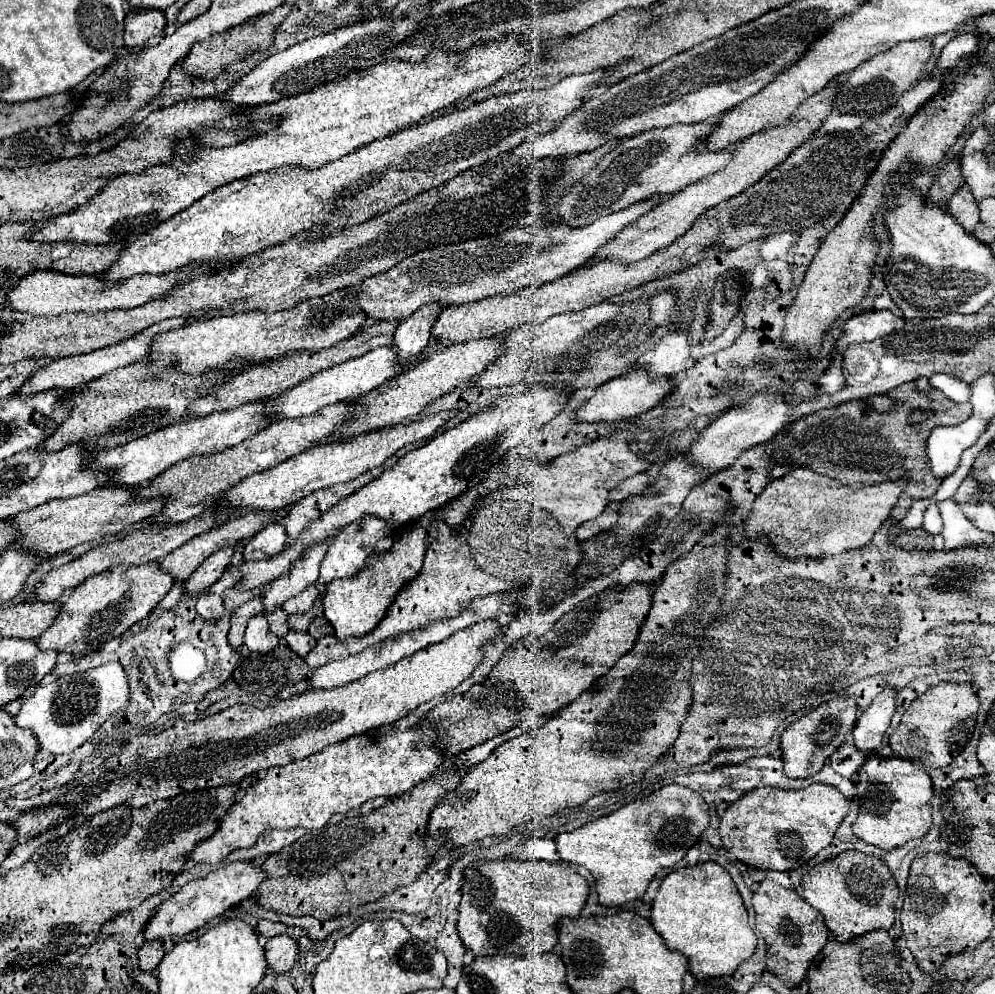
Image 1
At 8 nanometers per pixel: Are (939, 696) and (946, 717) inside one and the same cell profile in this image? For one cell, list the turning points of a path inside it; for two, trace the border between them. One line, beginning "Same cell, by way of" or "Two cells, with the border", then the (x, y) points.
Same cell, by way of (944, 706)

